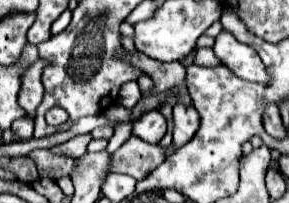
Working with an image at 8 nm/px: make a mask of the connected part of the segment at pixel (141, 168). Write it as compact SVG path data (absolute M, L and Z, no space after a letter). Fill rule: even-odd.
M131 136L117 152L111 154L111 172L129 174L135 180L145 178L165 160L165 148L157 144L147 144Z

